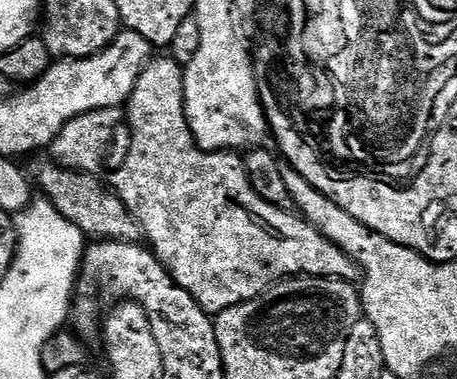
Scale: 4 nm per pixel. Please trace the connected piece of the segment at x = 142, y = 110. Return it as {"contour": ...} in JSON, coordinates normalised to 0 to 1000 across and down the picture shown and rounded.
{"contour":[[[341,150],[317,172],[315,190],[302,203],[302,214],[280,256],[276,274],[278,335],[282,351],[289,354],[280,367],[280,412],[274,414],[271,433],[247,456],[245,472],[241,470],[241,491],[267,530],[267,541],[298,578],[313,628],[317,633],[324,628],[319,633],[322,649],[341,675],[346,691],[365,710],[379,741],[398,763],[407,763],[407,773],[416,773],[416,784],[425,784],[425,794],[433,794],[438,813],[455,823],[457,831],[470,836],[484,821],[565,784],[602,747],[617,747],[621,739],[641,731],[746,736],[768,749],[777,749],[790,734],[792,718],[781,704],[779,691],[757,668],[748,668],[748,657],[740,657],[740,646],[731,646],[731,636],[713,636],[713,625],[705,625],[705,615],[696,615],[696,604],[687,604],[654,565],[608,551],[600,541],[573,530],[573,520],[565,520],[565,509],[556,509],[556,499],[538,467],[534,422],[523,406],[505,398],[444,398],[429,380],[429,367],[420,356],[420,343],[411,338],[411,322],[403,306],[403,177],[387,166],[383,156],[374,150],[348,156],[348,150]]]}

